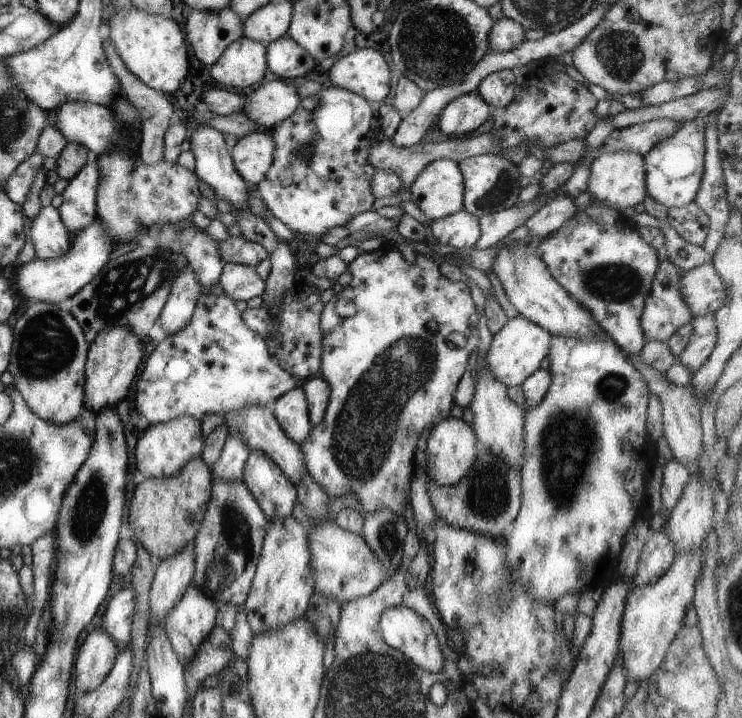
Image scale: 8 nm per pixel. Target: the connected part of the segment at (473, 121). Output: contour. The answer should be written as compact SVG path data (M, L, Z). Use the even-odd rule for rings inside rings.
M472 91L451 100L438 115L438 128L447 137L463 137L476 130L489 117L489 106Z

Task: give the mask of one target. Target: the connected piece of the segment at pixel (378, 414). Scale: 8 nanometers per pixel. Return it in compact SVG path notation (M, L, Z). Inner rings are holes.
M385 241L381 243L378 249L371 252L359 251L357 256L353 258L353 264L348 268L351 272L351 282L343 287L341 292L337 292L324 308L320 316L321 328L321 366L319 366L318 375L329 384L329 400L321 422L317 422L316 426L310 426L309 434L304 442L299 444L301 448L301 456L305 462L306 472L325 488L325 492L329 497L355 496L362 506L361 514L363 517L367 514L377 512L381 508L389 508L393 512L402 512L402 506L408 502L408 487L411 481L414 468L414 455L417 439L425 428L434 427L443 418L450 417L450 410L453 401L453 393L461 376L466 371L467 360L473 348L478 346L477 321L478 315L475 312L475 306L471 300L470 290L464 282L449 282L445 276L441 276L439 272L439 262L435 262L433 258L419 254L417 262L405 261L400 252L392 247L392 242ZM340 298L351 300L355 305L356 314L349 318L341 318L334 312L335 302ZM452 332L457 332L466 340L461 348L451 348L447 346L447 336Z

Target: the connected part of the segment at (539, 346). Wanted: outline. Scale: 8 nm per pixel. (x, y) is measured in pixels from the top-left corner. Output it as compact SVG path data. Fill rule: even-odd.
M517 315L505 322L505 325L492 335L489 350L485 356L487 370L503 386L521 385L533 372L539 369L539 364L549 352L549 342L551 334L547 333L537 324L527 321Z

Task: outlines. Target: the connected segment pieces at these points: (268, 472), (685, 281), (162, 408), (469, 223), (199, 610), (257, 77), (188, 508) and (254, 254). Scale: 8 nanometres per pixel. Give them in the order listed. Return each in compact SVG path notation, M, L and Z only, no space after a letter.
M250 450L242 482L267 520L291 515L296 501L295 487L265 454Z
M711 263L684 272L678 286L693 318L715 313L726 300L726 287Z
M200 294L189 324L177 330L177 333L167 335L146 356L135 384L135 408L150 424L172 420L177 416L191 416L202 422L205 414L227 414L231 410L241 410L247 404L272 404L279 396L298 386L297 382L296 377L290 376L269 355L263 338L243 324L231 298L224 294Z
M463 209L431 221L429 228L436 243L458 249L471 249L481 236L478 218Z
M193 585L185 590L185 594L179 598L179 602L173 606L173 610L167 612L163 624L164 632L169 638L171 649L183 666L187 666L191 662L191 658L195 658L201 642L205 642L205 638L209 636L211 630L215 627L216 614L217 604L211 602L205 594L201 594Z
M241 36L223 50L209 75L221 84L241 92L259 82L266 72L266 45Z
M197 456L171 477L144 478L135 485L127 512L134 544L161 560L179 554L192 543L199 530L210 498L211 482L209 467Z
M237 232L229 234L224 240L217 240L217 250L223 264L233 263L254 268L261 260L268 258L261 244L246 240Z

